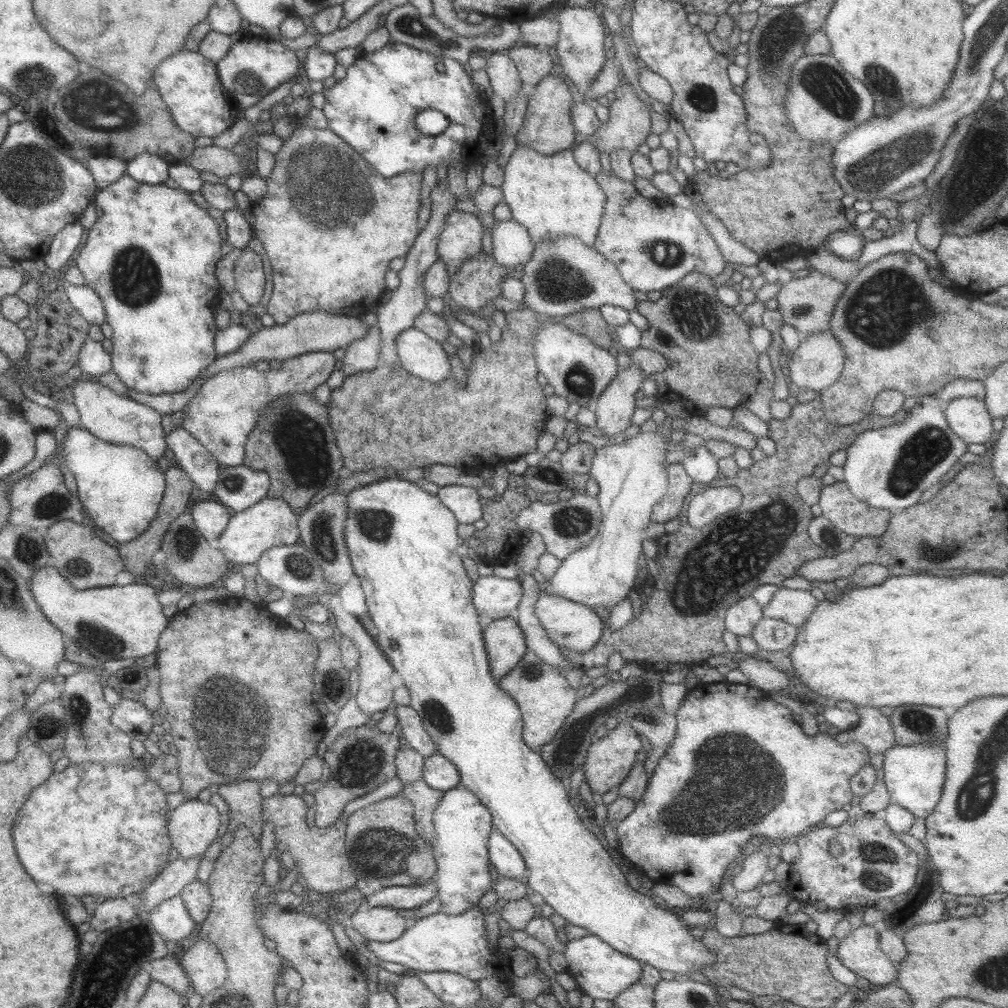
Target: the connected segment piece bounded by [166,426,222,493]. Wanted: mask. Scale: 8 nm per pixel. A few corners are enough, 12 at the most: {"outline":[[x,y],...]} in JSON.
{"outline":[[183,426],[166,435],[179,467],[214,492],[222,465]]}

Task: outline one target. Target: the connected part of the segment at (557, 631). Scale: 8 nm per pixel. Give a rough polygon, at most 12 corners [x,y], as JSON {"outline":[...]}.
{"outline":[[541,594],[535,616],[560,649],[588,654],[605,628],[590,607]]}

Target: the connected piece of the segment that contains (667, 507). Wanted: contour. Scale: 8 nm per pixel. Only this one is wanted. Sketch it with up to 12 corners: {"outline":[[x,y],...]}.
{"outline":[[682,463],[668,464],[668,490],[654,505],[652,521],[679,516],[696,490]]}

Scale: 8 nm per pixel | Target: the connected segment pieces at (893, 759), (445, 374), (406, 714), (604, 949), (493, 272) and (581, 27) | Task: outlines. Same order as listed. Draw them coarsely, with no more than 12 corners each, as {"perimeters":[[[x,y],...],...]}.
{"perimeters":[[[945,740],[896,745],[880,777],[890,800],[933,814],[946,780]],[[417,328],[394,338],[401,365],[428,382],[453,377],[442,343]],[[410,706],[393,712],[405,740],[425,758],[438,752],[421,716]],[[599,936],[568,941],[572,978],[596,1000],[638,982],[643,963]],[[480,250],[450,276],[448,303],[482,313],[502,296],[504,267]],[[591,5],[556,15],[560,66],[580,98],[605,66],[608,28]]]}

